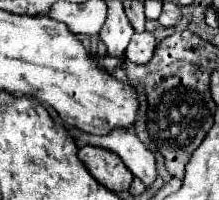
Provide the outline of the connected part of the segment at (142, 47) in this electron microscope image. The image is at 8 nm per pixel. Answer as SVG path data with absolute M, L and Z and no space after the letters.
M140 32L132 36L132 42L126 48L126 58L134 64L146 64L156 50L156 40L150 32Z

